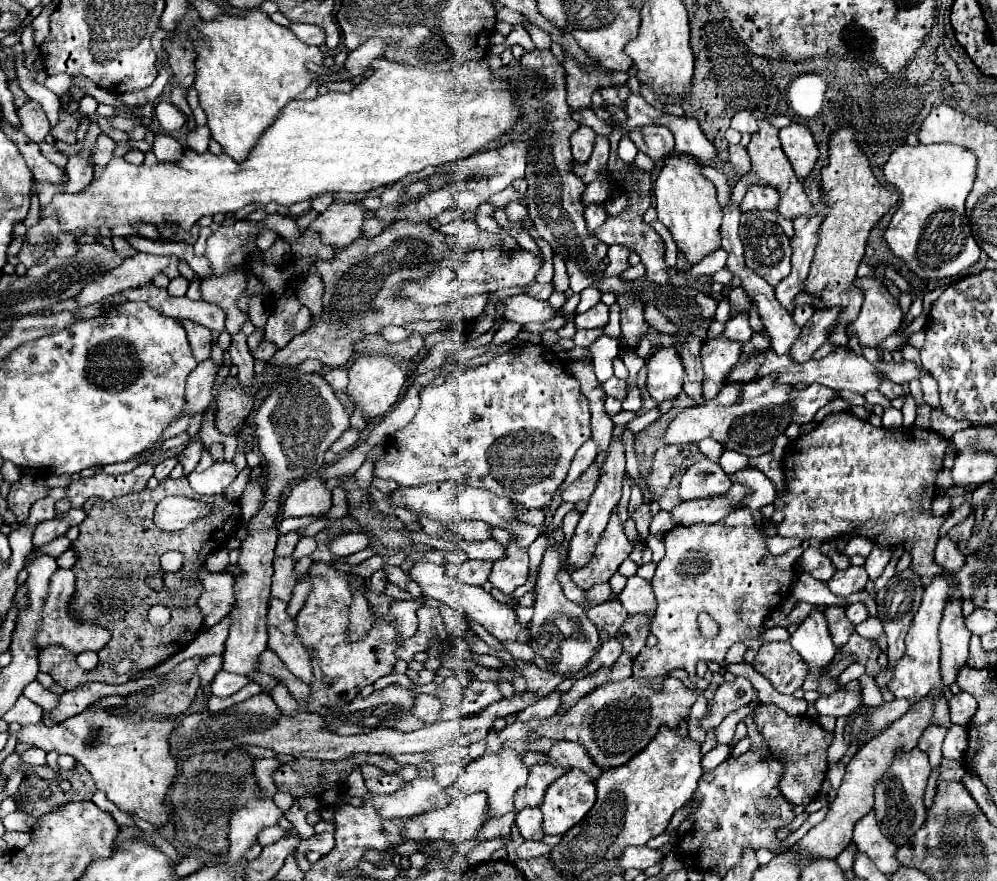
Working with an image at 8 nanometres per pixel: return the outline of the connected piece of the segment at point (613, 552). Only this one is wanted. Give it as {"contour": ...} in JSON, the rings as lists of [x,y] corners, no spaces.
{"contour":[[[616,509],[612,511],[608,527],[602,533],[592,563],[588,563],[586,569],[574,571],[570,577],[580,589],[588,591],[598,583],[606,583],[618,571],[620,563],[630,555],[630,551],[632,551],[632,543],[624,535],[624,523],[620,521]]]}

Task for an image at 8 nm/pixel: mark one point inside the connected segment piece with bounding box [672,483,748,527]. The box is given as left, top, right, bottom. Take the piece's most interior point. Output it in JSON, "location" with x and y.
{"location":[710,509]}

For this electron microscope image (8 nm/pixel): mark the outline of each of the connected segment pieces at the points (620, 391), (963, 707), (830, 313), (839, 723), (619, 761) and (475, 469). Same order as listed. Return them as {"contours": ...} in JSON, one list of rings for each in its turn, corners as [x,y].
{"contours":[[[[612,377],[606,383],[602,383],[602,389],[604,389],[606,395],[612,395],[616,399],[624,399],[624,395],[626,395],[626,381],[620,381],[618,377]]],[[[958,693],[950,699],[950,721],[956,725],[968,725],[976,713],[976,699],[968,693]]],[[[842,307],[816,309],[812,319],[808,319],[808,323],[802,327],[802,333],[800,333],[798,341],[792,345],[790,357],[796,363],[810,361],[814,351],[828,341],[828,335],[836,327],[840,315],[842,315]]],[[[842,716],[836,719],[836,727],[834,731],[835,739],[828,749],[828,763],[833,764],[839,761],[846,753],[849,745],[844,741],[843,729],[849,721],[848,716]]],[[[634,675],[624,681],[604,683],[596,687],[596,691],[590,691],[584,699],[580,699],[580,703],[576,703],[566,715],[552,715],[546,719],[532,717],[526,723],[516,719],[512,725],[504,727],[504,733],[498,735],[502,741],[516,741],[524,739],[526,729],[530,729],[542,737],[576,741],[586,747],[590,757],[600,767],[618,767],[632,759],[636,753],[640,753],[658,733],[660,725],[666,723],[668,727],[678,727],[680,721],[688,717],[688,711],[698,697],[696,691],[688,689],[680,679],[664,677],[660,681],[662,687],[658,691],[652,687],[656,679],[636,679]]],[[[526,345],[526,347],[514,347],[502,355],[496,355],[490,363],[480,365],[476,369],[468,369],[468,371],[458,371],[446,377],[446,381],[442,385],[428,385],[420,391],[420,409],[416,411],[414,419],[398,429],[386,449],[386,455],[374,465],[374,475],[382,477],[382,479],[394,479],[400,487],[418,487],[424,483],[436,483],[436,481],[458,481],[464,485],[472,485],[472,487],[484,487],[490,489],[496,495],[506,495],[516,503],[526,505],[528,509],[542,509],[546,503],[552,501],[554,491],[560,487],[560,483],[566,479],[566,473],[570,469],[570,463],[576,455],[576,451],[582,447],[582,443],[590,439],[590,403],[588,397],[582,395],[580,391],[580,383],[566,371],[566,367],[562,365],[562,359],[544,345]]]]}

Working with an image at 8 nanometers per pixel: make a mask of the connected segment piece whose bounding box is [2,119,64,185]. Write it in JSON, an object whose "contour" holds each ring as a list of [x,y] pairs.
{"contour":[[[2,119],[2,125],[4,125],[4,133],[16,143],[16,147],[20,149],[20,153],[24,155],[30,171],[34,173],[34,179],[40,179],[40,181],[46,181],[46,183],[52,183],[52,185],[62,185],[64,181],[64,173],[62,169],[58,169],[54,163],[50,163],[42,153],[40,153],[40,147],[36,143],[32,143],[20,129],[14,129],[10,127],[4,119]]]}

